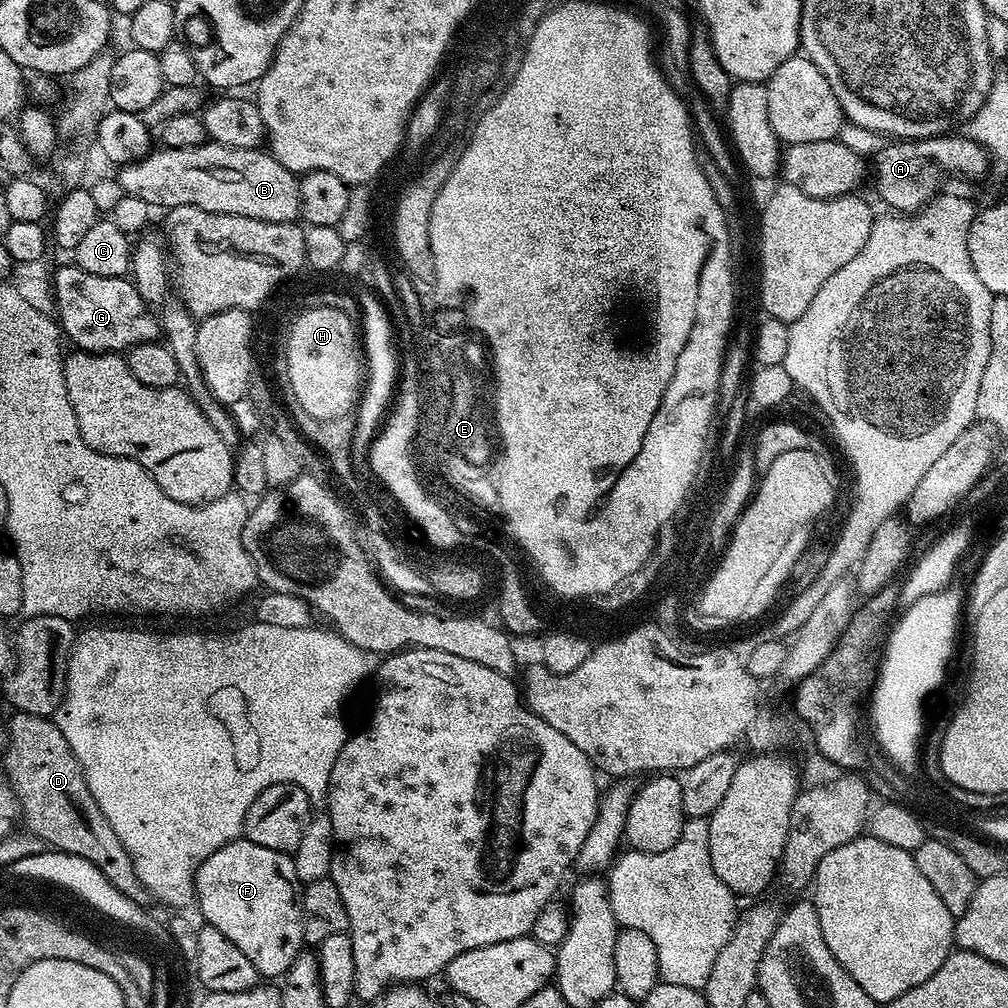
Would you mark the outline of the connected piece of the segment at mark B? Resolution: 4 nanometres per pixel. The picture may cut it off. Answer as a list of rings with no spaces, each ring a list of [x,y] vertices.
[[[205,142],[193,148],[157,147],[140,160],[123,165],[118,179],[127,195],[142,198],[157,209],[167,210],[178,206],[198,206],[214,214],[230,214],[242,218],[254,218],[262,222],[291,224],[301,219],[300,181],[297,173],[291,172],[263,147],[235,148]]]

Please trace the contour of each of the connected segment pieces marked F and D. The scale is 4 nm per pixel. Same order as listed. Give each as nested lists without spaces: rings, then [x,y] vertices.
[[[243,838],[231,840],[226,846],[214,850],[214,854],[210,854],[210,858],[206,858],[196,872],[194,904],[195,907],[200,907],[200,912],[204,915],[204,918],[202,918],[203,923],[214,926],[214,930],[222,930],[222,934],[226,934],[226,938],[230,938],[230,942],[234,942],[234,946],[238,946],[238,950],[242,950],[242,954],[246,954],[246,958],[250,958],[250,962],[256,967],[257,973],[264,978],[272,978],[268,976],[276,976],[276,978],[283,977],[284,973],[288,971],[288,968],[296,960],[296,957],[301,955],[303,948],[300,947],[305,947],[304,911],[300,909],[301,895],[302,882],[296,873],[296,861],[289,853],[279,852],[278,850],[266,850],[266,846],[258,846],[254,842]]]
[[[16,712],[8,724],[8,745],[4,748],[3,775],[16,796],[19,811],[24,816],[23,827],[57,852],[86,858],[126,898],[141,906],[149,903],[146,886],[138,878],[126,846],[114,834],[114,826],[106,822],[106,814],[94,802],[90,786],[82,774],[70,742],[58,730],[55,719]]]

